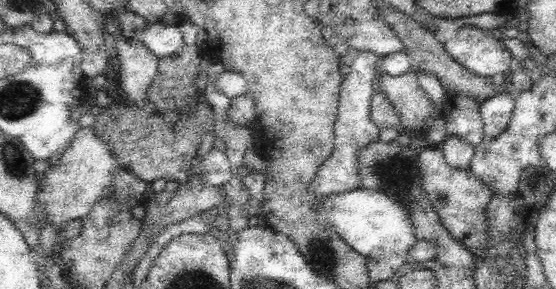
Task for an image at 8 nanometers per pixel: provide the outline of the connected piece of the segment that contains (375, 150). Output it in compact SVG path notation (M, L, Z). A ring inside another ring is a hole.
M379 139L370 143L363 150L359 151L358 173L360 187L366 189L380 189L390 193L396 201L408 208L408 215L412 222L417 239L435 241L438 246L437 258L442 265L448 267L466 267L474 262L474 255L461 243L448 233L443 226L440 216L434 210L428 195L422 189L422 175L418 165L418 151L410 147L402 147L402 140L384 143Z

